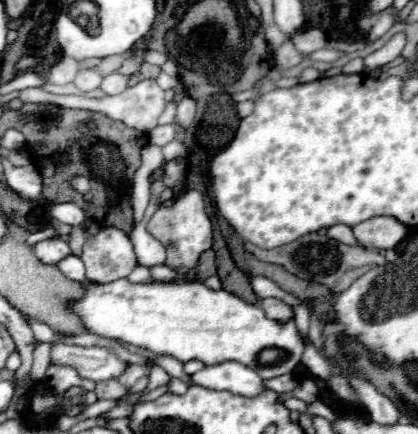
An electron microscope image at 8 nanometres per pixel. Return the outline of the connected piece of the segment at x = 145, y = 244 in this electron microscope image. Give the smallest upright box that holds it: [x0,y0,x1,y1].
[129,225,165,267]

